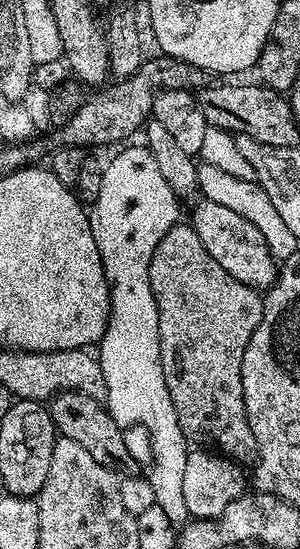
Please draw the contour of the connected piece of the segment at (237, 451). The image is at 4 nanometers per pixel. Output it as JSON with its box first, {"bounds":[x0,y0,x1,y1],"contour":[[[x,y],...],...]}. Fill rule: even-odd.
{"bounds":[150,222,264,466],"contour":[[[177,222],[164,235],[162,242],[158,242],[158,250],[154,250],[154,258],[150,262],[150,286],[158,306],[162,374],[178,414],[178,426],[193,445],[207,446],[241,466],[247,465],[247,460],[255,461],[256,439],[242,394],[242,354],[246,354],[246,346],[262,322],[264,302],[261,293],[238,282],[238,278],[230,278],[230,274],[226,274],[210,254],[206,254],[202,238],[198,238],[188,222]]]}

